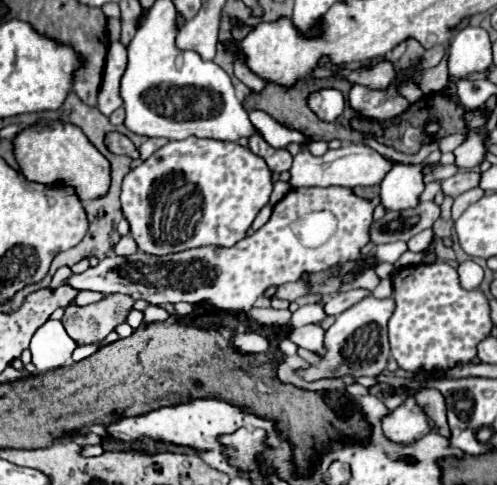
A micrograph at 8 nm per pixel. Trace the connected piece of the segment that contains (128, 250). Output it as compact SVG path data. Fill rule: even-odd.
M128 235L128 237L122 237L114 251L116 251L116 255L132 255L132 253L138 251L138 249L136 249L136 241L132 241L130 235Z

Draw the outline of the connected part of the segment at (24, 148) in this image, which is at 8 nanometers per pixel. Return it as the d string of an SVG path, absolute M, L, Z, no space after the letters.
M44 123L20 131L14 139L14 153L18 165L28 181L48 187L68 185L76 191L80 201L96 199L110 189L110 161L88 141L82 129L68 123Z

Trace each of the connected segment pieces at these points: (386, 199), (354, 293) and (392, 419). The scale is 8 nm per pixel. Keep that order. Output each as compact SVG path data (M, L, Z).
M432 152L418 165L402 165L392 161L392 169L384 175L380 183L380 203L386 211L414 209L420 205L420 195L424 191L424 165L438 162L441 152Z
M352 289L346 293L338 293L326 301L324 311L326 311L326 315L340 315L342 311L350 309L352 305L356 305L358 301L362 301L368 295L370 295L370 291L366 291L366 289Z
M406 397L404 405L400 405L382 419L386 437L390 437L396 443L412 443L428 431L432 431L428 417L414 405L416 401L412 397Z

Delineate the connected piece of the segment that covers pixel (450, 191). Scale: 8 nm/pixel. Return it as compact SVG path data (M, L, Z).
M474 171L456 173L456 175L452 175L450 179L442 181L442 191L444 191L444 195L458 197L458 195L462 195L462 193L468 191L468 189L478 187L478 183L480 183L480 173L474 173Z

